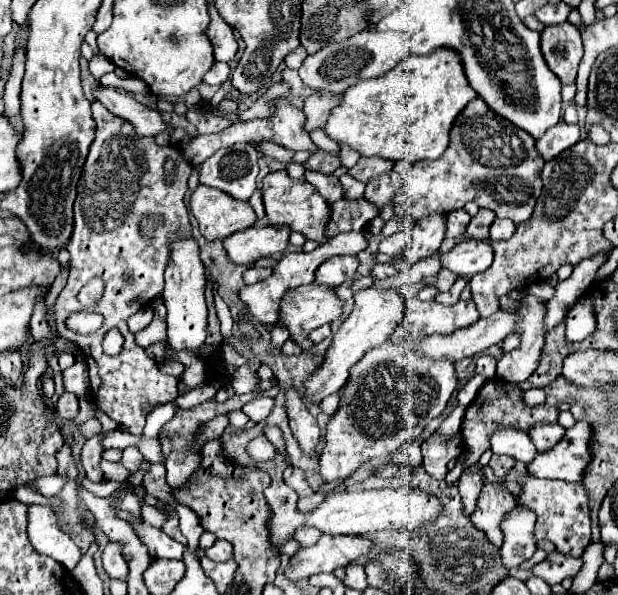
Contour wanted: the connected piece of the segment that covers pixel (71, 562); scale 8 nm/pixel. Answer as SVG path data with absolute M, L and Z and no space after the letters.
M28 505L28 539L38 553L60 561L68 571L80 561L80 549L60 531L56 513L46 505Z

